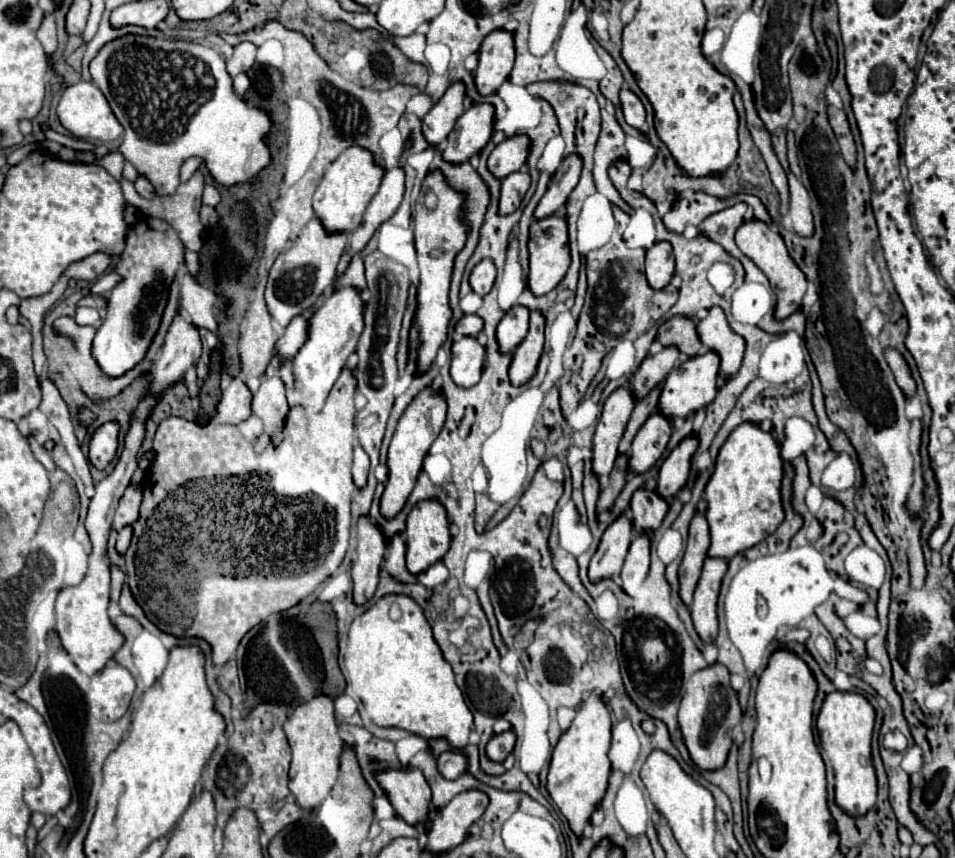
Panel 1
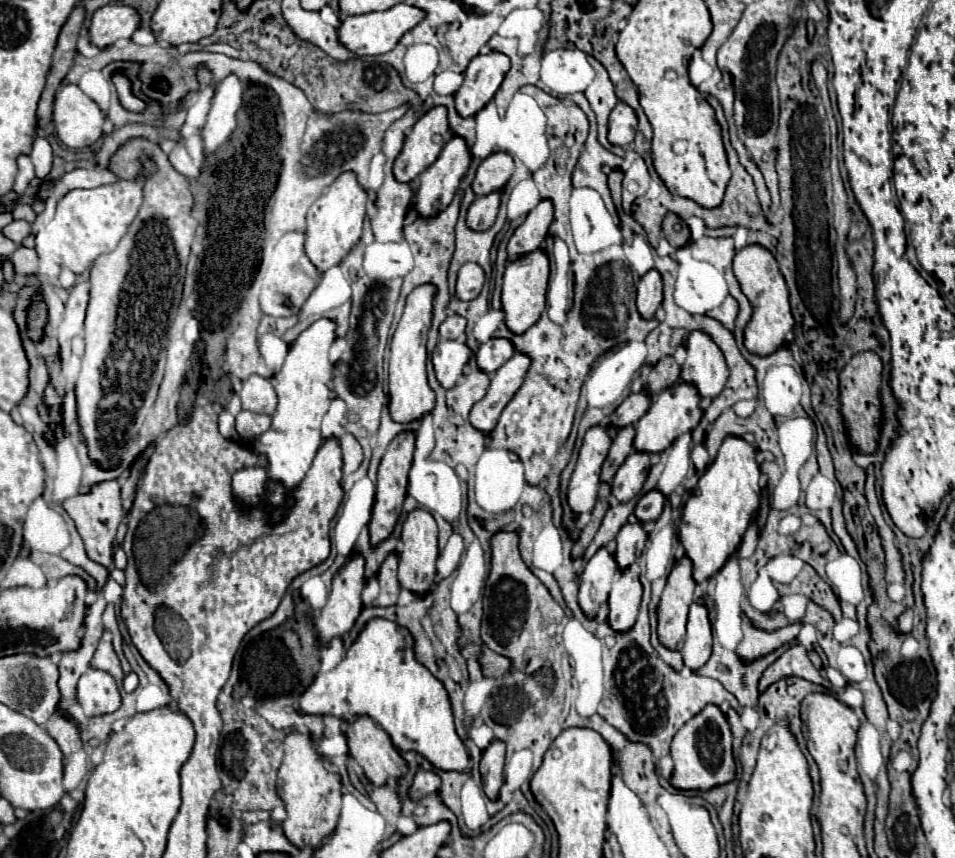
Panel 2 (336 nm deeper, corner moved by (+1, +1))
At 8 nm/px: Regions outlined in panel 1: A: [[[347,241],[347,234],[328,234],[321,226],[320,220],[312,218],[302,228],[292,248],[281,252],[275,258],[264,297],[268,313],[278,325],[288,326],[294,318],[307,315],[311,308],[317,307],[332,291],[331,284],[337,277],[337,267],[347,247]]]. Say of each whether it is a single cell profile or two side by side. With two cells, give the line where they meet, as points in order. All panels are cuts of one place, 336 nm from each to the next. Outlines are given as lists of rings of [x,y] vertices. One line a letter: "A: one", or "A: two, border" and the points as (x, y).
A: one

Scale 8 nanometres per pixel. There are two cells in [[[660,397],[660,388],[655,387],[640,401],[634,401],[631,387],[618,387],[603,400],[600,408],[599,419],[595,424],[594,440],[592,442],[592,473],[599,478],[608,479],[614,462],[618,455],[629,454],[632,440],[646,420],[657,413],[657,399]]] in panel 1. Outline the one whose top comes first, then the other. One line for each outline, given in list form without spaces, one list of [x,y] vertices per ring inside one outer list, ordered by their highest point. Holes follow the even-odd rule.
[[[618,387],[603,400],[592,442],[592,473],[608,479],[618,454],[618,445],[635,406],[631,387]]]
[[[655,387],[648,393],[646,397],[640,401],[635,401],[633,412],[630,415],[629,422],[627,422],[626,429],[620,443],[618,445],[618,454],[629,454],[631,450],[632,440],[640,428],[644,425],[646,420],[657,413],[657,399],[660,397],[660,388]]]

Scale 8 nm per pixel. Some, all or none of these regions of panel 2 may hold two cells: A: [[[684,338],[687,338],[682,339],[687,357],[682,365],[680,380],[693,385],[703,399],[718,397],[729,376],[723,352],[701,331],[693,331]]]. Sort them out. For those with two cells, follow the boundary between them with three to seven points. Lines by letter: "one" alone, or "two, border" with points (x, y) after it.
A: one

